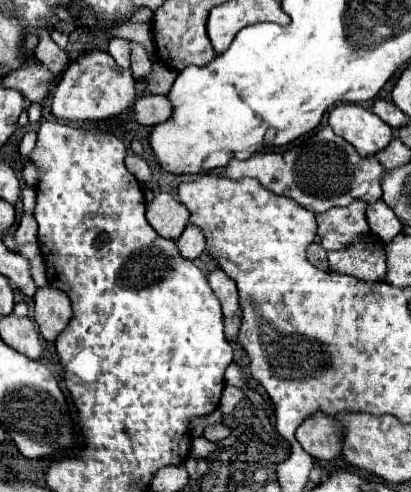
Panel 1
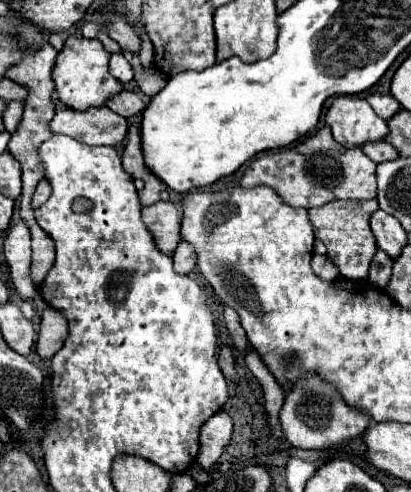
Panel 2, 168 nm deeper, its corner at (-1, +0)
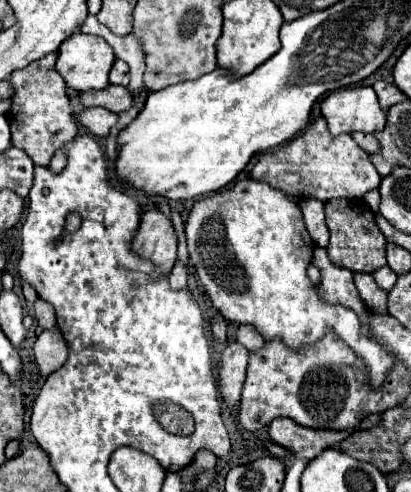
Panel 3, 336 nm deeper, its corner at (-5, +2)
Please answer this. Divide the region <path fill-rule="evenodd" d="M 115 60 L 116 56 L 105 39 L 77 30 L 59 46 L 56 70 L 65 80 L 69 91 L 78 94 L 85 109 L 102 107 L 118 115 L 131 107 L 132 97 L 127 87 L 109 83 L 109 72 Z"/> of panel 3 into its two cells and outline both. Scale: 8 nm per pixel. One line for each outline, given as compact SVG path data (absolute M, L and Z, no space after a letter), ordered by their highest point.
M77 30L59 46L56 70L65 80L69 91L73 93L102 90L109 85L109 72L115 60L116 56L105 39L94 36L94 34L84 34Z
M109 83L102 90L87 90L77 93L81 104L86 108L102 107L119 114L132 105L132 97L127 87Z

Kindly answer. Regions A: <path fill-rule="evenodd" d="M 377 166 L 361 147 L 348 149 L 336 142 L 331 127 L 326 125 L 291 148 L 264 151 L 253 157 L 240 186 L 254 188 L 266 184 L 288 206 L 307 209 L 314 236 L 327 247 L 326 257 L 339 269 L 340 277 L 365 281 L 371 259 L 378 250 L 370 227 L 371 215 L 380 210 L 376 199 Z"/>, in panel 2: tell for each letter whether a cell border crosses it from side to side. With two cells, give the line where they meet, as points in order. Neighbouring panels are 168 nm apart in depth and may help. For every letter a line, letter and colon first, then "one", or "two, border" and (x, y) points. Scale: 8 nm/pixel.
A: two, border (375, 199), (335, 199), (317, 208), (311, 208), (308, 211)

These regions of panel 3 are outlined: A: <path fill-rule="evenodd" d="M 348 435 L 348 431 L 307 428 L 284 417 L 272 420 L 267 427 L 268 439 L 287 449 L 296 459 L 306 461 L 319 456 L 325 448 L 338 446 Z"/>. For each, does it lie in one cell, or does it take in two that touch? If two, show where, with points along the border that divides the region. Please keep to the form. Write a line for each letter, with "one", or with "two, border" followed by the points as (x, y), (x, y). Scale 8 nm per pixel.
A: one

